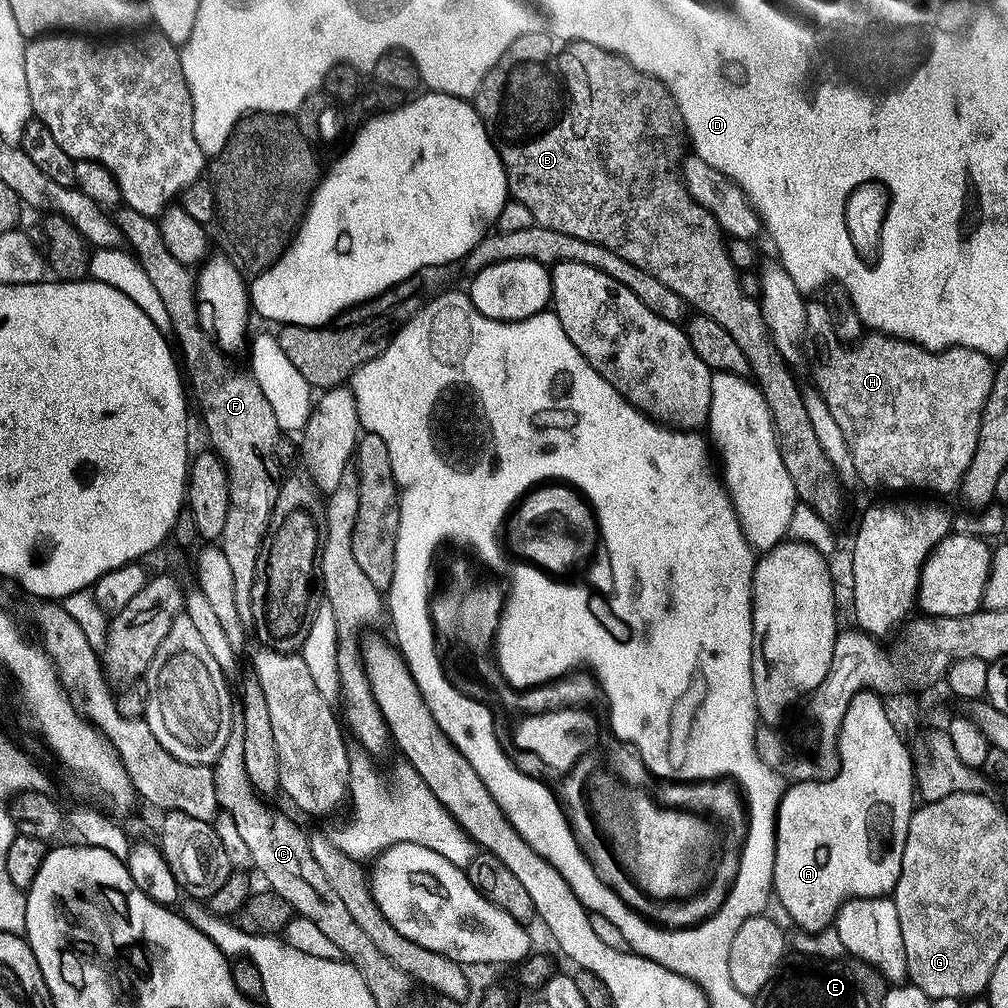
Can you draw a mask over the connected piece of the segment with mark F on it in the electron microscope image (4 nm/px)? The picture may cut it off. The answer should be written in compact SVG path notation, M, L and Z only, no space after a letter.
M131 210L117 211L114 220L120 223L120 232L128 239L127 247L139 260L142 270L162 298L169 315L169 329L182 359L187 385L200 407L200 416L204 419L204 428L212 443L209 444L211 451L220 457L228 472L230 506L226 510L226 526L222 526L218 546L226 554L234 578L234 606L238 606L238 618L241 625L251 625L252 591L258 554L268 529L270 514L274 510L278 487L276 435L280 436L282 431L256 377L247 371L239 372L228 361L231 360L229 353L217 346L205 325L200 323L193 269L178 262L178 258L166 250L159 223L151 216Z

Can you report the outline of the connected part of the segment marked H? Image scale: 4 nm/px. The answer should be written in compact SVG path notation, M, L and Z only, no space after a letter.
M813 304L807 305L806 320L807 331L812 336L812 348L816 351L816 383L814 388L824 397L830 414L834 416L835 422L842 428L842 435L846 440L846 446L853 456L854 467L857 470L857 481L868 488L889 488L892 492L933 492L936 498L944 498L951 492L955 493L964 481L966 470L976 453L976 443L980 437L980 415L988 395L992 393L992 378L994 375L993 361L980 352L979 347L947 347L939 352L932 352L918 343L910 340L901 340L899 336L889 336L879 330L869 331L861 336L855 343L844 343L835 336L835 328L832 325L832 312L829 305Z

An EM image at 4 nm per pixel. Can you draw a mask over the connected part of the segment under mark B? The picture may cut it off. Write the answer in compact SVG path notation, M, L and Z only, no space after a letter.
M531 32L530 34L522 34L517 38L508 47L506 54L502 54L500 61L489 70L482 86L476 92L474 107L486 126L488 137L492 139L492 144L500 155L504 173L508 176L509 197L522 202L522 206L526 206L526 210L530 210L533 221L539 227L558 230L562 234L570 234L574 238L582 238L586 242L594 242L603 248L609 248L611 252L618 254L618 258L622 258L626 262L638 266L638 270L646 270L646 274L658 278L658 282L662 282L662 286L670 286L670 290L674 290L674 294L681 296L689 309L696 308L692 310L695 310L699 315L714 318L718 322L718 326L724 327L730 333L730 338L734 338L734 342L738 342L742 354L746 354L748 359L751 379L769 404L773 425L776 428L777 444L780 447L786 471L790 474L791 481L794 482L797 501L812 507L824 520L835 521L835 516L839 514L840 507L844 504L844 496L840 493L842 485L834 466L823 453L817 435L814 434L814 426L811 425L804 405L802 385L800 386L799 382L792 377L791 370L793 369L785 363L781 345L774 339L757 297L746 295L740 285L741 273L736 270L734 262L731 261L728 253L728 240L724 231L720 229L720 223L716 221L714 214L710 214L710 210L706 210L702 206L698 206L698 202L694 202L694 198L686 190L683 176L680 175L680 165L683 164L686 155L686 129L684 115L680 112L676 99L672 97L671 90L658 78L638 70L629 60L622 59L618 54L614 54L602 46L591 44L585 40L558 42L557 37L549 36L547 32Z

